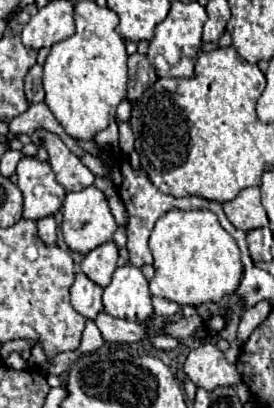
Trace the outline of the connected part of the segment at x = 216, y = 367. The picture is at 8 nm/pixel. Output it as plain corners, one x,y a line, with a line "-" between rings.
214,344
190,350
182,370
198,388
204,390
214,390
216,386
236,386
240,382
236,366
230,364

